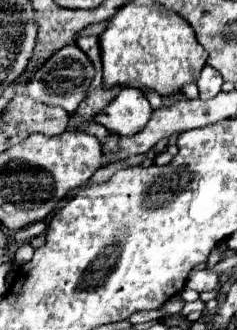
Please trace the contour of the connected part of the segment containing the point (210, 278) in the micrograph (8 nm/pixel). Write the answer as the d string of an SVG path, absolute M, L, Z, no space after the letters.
M194 271L188 277L186 287L202 293L202 291L218 291L218 275L216 273L208 273L208 271Z

